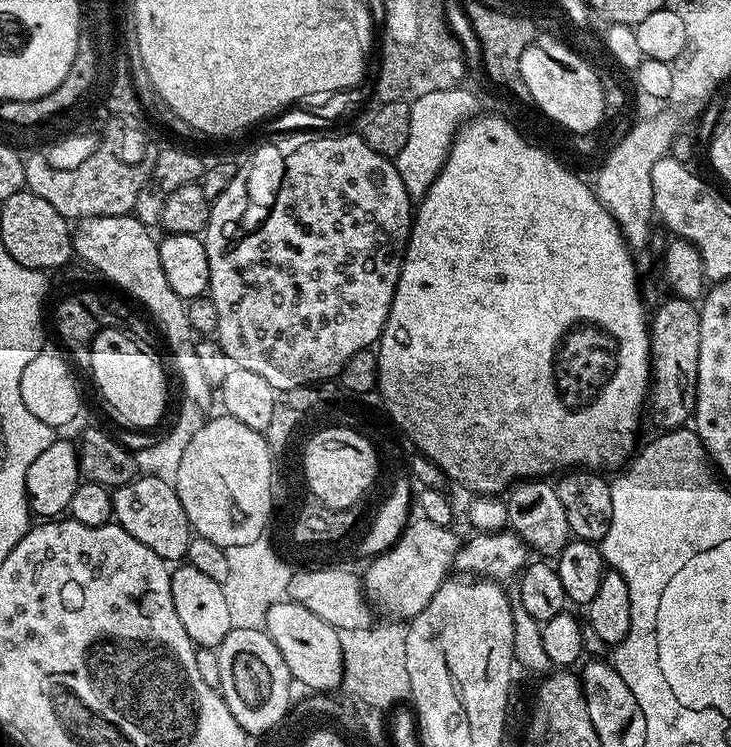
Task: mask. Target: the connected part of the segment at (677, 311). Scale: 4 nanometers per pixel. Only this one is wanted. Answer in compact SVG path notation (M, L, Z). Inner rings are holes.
M668 298L651 315L649 323L652 371L648 408L649 414L652 410L650 420L657 428L671 430L683 427L695 413L701 316L693 301Z

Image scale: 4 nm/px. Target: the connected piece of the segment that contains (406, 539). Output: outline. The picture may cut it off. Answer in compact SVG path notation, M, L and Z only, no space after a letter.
M423 516L413 519L406 525L403 533L392 547L369 561L371 564L362 574L362 583L365 596L379 615L382 613L388 617L385 619L394 622L410 622L426 608L430 598L437 593L437 590L448 578L455 561L456 551L461 546L461 539L457 539L452 531L453 529L449 527L432 524Z

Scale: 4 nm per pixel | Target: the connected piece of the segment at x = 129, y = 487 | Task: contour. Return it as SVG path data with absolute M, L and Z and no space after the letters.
M137 475L135 480L112 492L112 515L115 523L126 530L126 534L138 538L142 546L150 546L150 550L154 550L154 554L161 556L165 562L180 562L187 557L188 544L192 541L194 533L188 524L186 510L182 510L182 502L175 487L169 481L157 476Z

